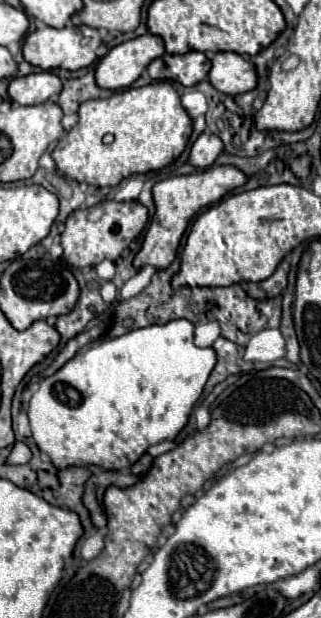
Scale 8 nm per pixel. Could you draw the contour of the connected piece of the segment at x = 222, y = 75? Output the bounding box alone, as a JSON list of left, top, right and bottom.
[209,52,257,96]

